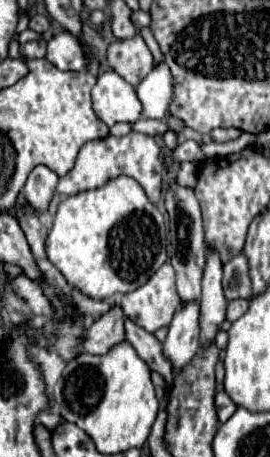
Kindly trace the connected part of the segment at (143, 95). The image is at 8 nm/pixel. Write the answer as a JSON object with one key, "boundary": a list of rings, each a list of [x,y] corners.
{"boundary":[[[161,60],[151,70],[151,74],[137,86],[137,98],[143,104],[143,116],[165,120],[169,116],[169,106],[173,102],[173,90],[175,90],[173,74],[165,60]]]}

